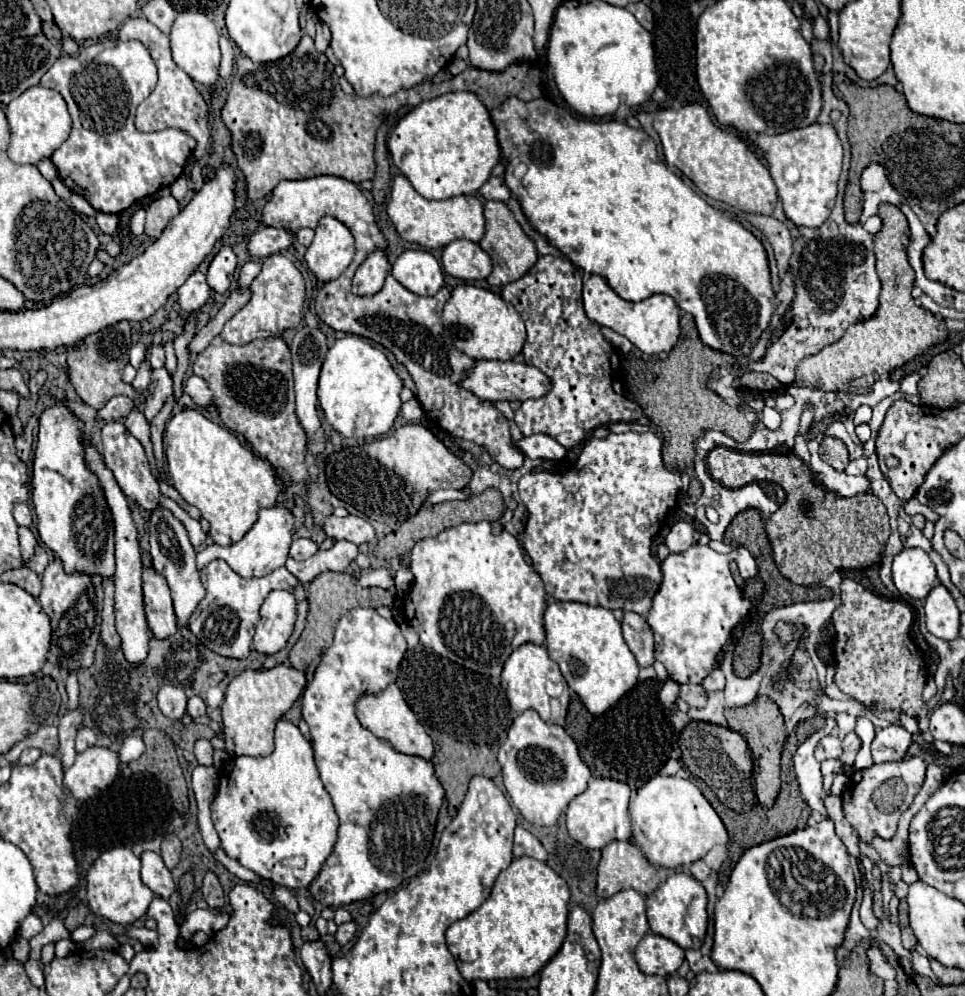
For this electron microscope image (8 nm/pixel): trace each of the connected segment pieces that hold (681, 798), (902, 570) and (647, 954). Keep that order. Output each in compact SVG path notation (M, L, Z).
M655 776L629 804L633 842L653 866L677 868L703 858L715 844L727 844L727 830L701 790L679 776Z
M903 548L891 566L891 578L901 594L923 600L935 584L935 566L925 550Z
M647 934L635 948L635 960L643 974L657 974L657 976L671 976L685 960L685 950L677 946L673 940Z

